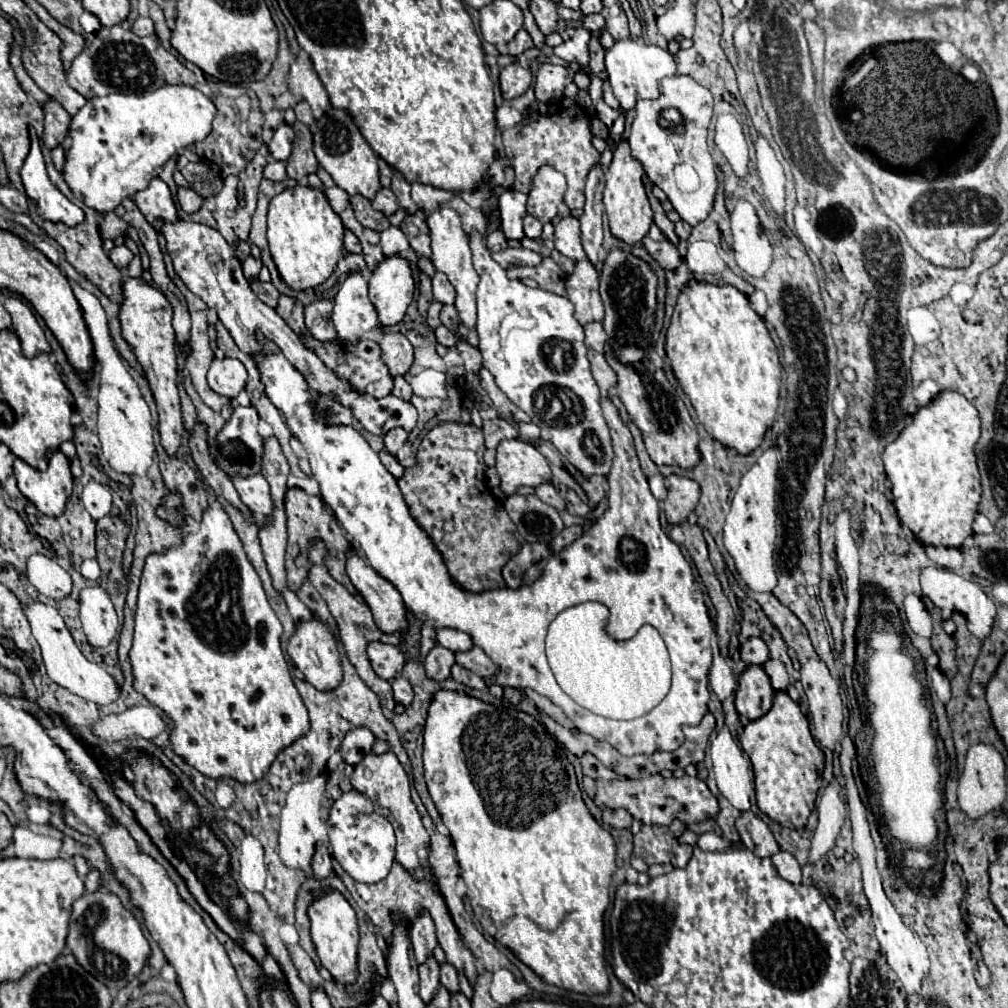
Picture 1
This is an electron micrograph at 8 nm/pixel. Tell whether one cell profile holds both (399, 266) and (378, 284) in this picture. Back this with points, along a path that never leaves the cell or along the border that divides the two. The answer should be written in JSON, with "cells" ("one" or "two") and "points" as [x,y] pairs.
{"cells":"one","points":[[387,272]]}

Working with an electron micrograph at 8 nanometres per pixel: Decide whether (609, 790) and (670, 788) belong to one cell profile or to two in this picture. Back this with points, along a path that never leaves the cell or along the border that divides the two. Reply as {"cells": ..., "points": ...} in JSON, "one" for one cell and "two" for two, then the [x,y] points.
{"cells":"one","points":[[638,786]]}

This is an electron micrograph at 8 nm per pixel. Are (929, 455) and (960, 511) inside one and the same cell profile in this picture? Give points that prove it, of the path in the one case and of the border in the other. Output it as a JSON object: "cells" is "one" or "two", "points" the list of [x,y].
{"cells":"one","points":[[963,498]]}

